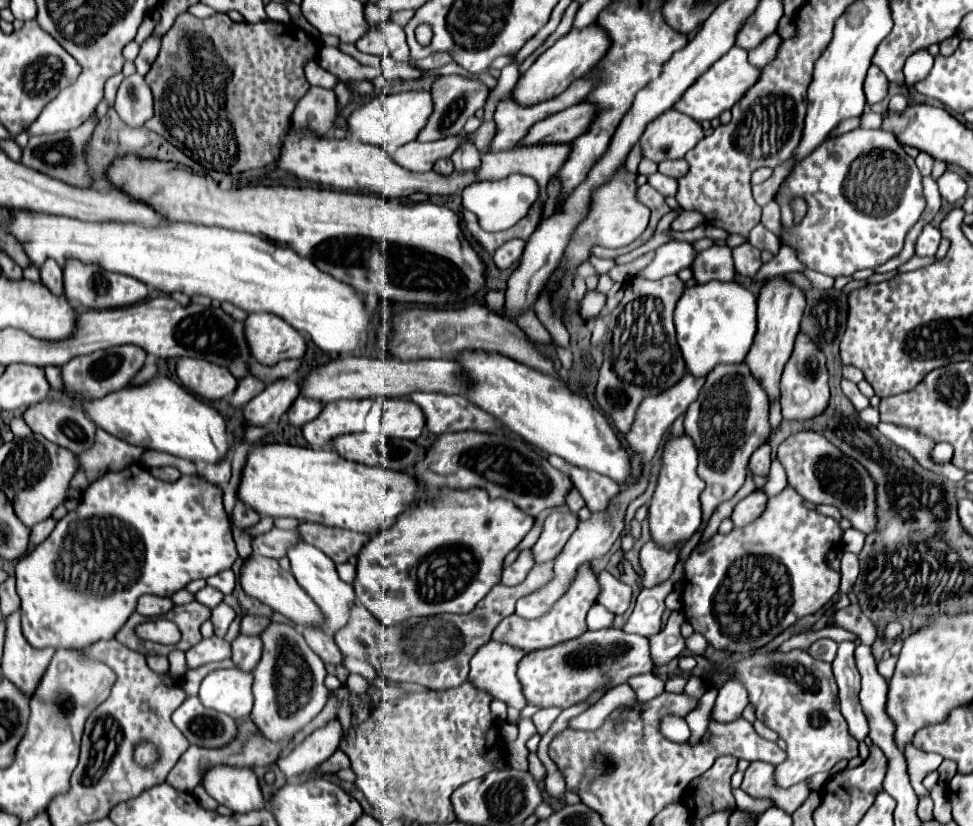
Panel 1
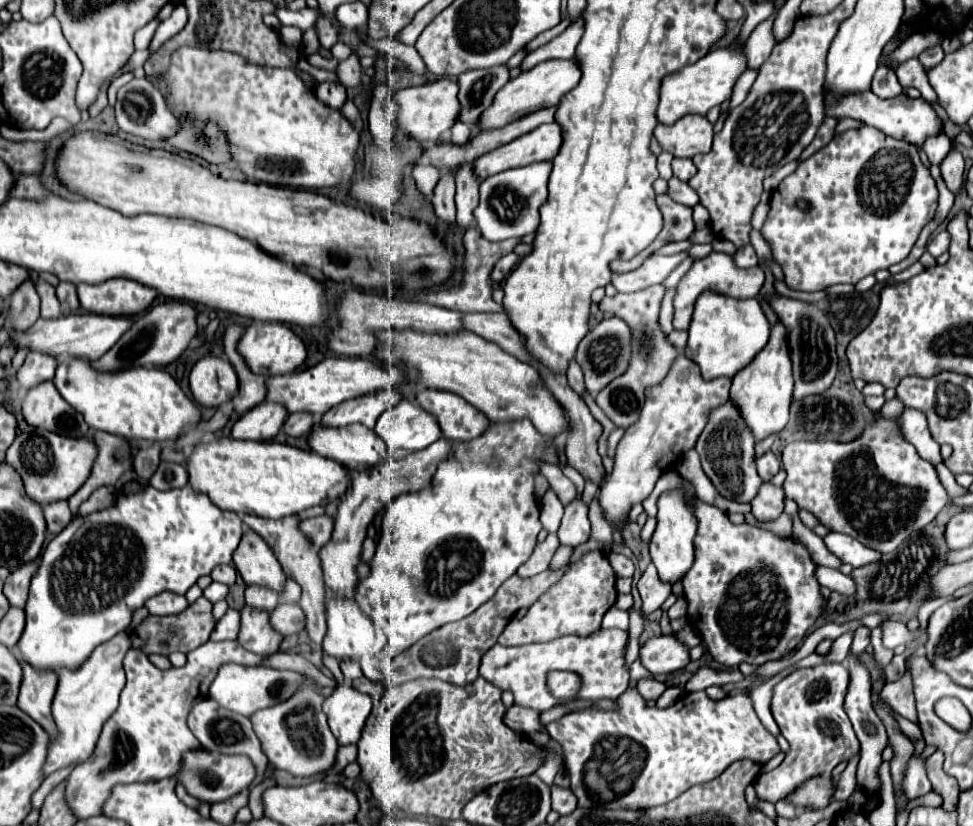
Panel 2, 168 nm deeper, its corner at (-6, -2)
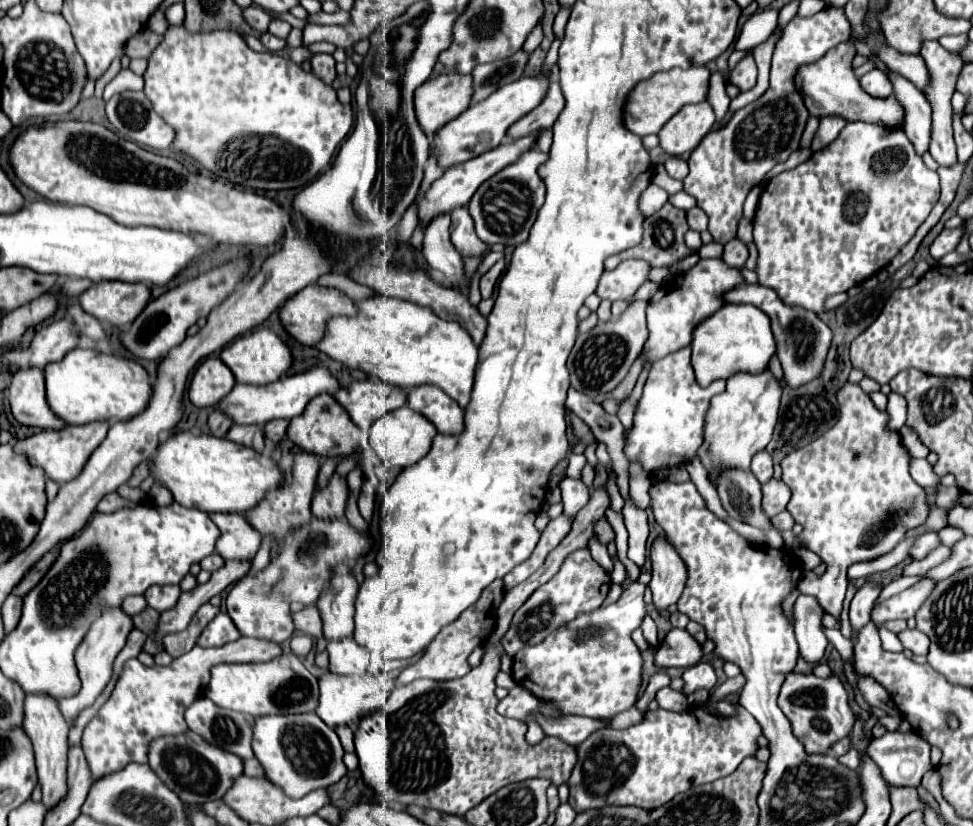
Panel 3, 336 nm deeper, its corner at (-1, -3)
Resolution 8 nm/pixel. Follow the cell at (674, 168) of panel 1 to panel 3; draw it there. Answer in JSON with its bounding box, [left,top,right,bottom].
[665,157,689,179]

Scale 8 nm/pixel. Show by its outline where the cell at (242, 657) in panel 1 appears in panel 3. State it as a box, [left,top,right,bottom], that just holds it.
[227,517,371,643]

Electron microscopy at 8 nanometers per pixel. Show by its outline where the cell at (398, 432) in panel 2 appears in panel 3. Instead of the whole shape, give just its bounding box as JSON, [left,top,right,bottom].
[369,405,437,469]

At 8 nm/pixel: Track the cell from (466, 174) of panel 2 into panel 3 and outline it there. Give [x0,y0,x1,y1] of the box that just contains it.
[451,205,489,255]

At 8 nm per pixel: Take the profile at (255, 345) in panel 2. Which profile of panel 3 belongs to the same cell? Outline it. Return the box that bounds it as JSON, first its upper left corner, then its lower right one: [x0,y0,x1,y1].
[221,327,293,385]

